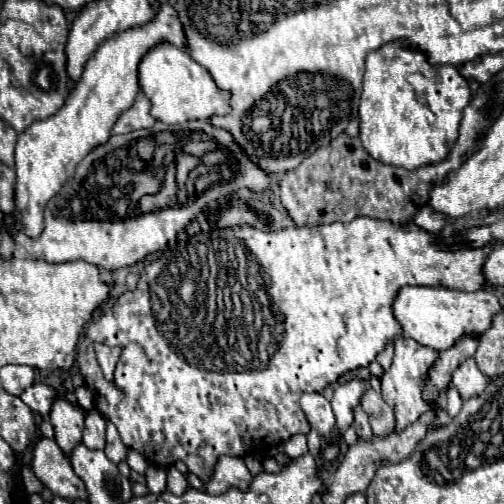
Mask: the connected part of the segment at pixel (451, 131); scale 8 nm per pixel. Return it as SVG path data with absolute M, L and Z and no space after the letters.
M390 42L380 50L374 50L366 56L366 74L364 74L364 92L360 100L360 140L366 152L384 164L402 166L406 170L416 170L420 166L442 162L456 138L458 126L462 120L462 110L470 102L468 82L460 76L454 66L432 66L426 56L416 50L404 48L402 42Z

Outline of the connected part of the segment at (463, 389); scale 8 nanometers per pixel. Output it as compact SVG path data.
M466 358L454 372L452 372L452 384L458 388L462 400L480 396L486 386L488 386L488 378L478 370L476 360L474 358Z

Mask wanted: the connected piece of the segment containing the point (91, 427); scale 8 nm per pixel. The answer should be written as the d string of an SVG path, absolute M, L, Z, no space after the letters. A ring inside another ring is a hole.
M90 410L86 416L86 426L84 426L84 434L82 434L84 446L88 446L90 450L102 450L106 444L104 430L106 430L104 418L96 410Z

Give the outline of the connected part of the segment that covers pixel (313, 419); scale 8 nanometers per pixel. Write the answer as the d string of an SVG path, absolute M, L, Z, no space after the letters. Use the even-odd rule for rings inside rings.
M310 392L310 394L302 394L300 404L311 428L314 428L320 436L328 436L332 428L336 426L336 418L334 418L330 402L322 394Z

